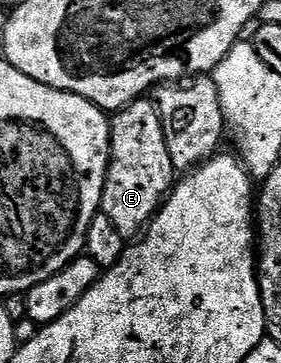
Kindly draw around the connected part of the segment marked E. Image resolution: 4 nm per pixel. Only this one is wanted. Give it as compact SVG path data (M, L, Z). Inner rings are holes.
M141 98L119 109L110 120L110 159L100 203L100 211L118 226L118 234L136 238L147 229L174 187L172 175L172 159L157 105Z

